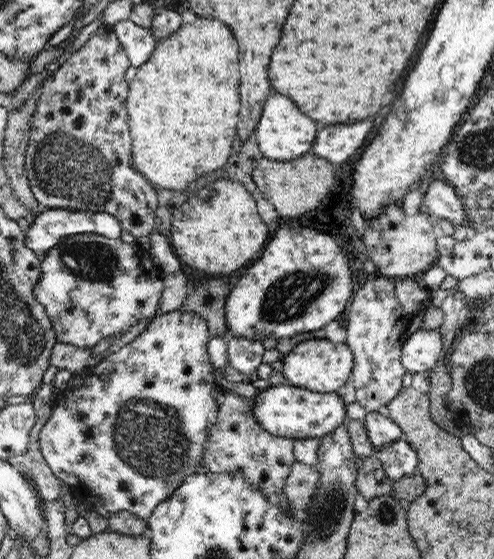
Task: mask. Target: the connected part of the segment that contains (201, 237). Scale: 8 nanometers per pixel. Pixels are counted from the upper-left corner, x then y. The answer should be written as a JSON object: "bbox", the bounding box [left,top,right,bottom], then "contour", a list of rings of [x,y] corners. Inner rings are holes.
{"bbox":[171,178,269,275],"contour":[[[219,178],[207,179],[211,185],[199,182],[186,191],[188,200],[171,209],[171,246],[183,265],[208,274],[229,275],[257,257],[269,237],[267,225],[257,215],[255,199],[244,185]]]}

